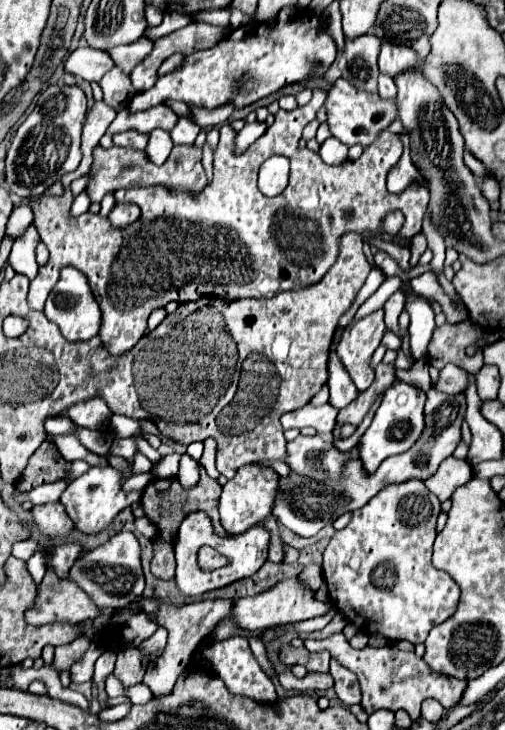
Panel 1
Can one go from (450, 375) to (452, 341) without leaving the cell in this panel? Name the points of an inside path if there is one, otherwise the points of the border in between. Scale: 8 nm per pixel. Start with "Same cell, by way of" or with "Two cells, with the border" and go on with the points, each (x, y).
Two cells, with the border (440, 371), (447, 364), (454, 364), (464, 369), (465, 372), (468, 372), (471, 377)

